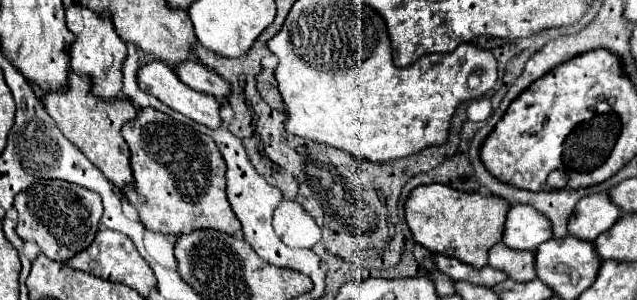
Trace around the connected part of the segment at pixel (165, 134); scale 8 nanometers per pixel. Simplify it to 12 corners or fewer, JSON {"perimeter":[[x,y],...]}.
{"perimeter":[[151,107],[121,129],[143,225],[241,229],[209,135]]}

